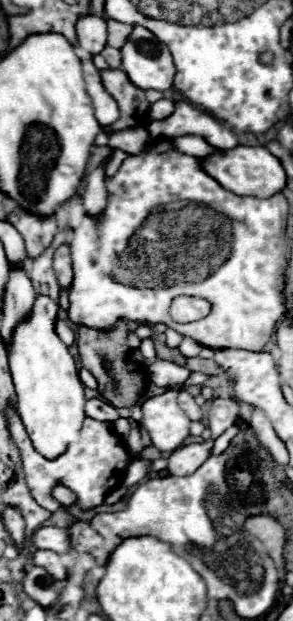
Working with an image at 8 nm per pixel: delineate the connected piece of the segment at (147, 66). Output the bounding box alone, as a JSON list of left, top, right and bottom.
[122,26,174,90]

